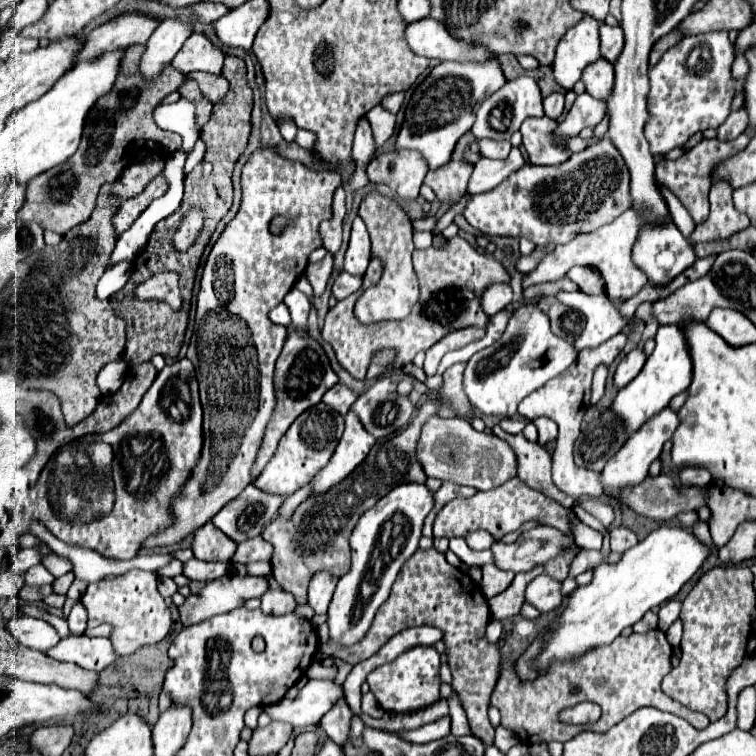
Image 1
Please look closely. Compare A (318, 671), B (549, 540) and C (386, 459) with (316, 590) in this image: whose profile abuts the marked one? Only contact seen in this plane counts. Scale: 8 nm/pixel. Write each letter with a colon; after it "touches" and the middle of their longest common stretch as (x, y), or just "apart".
A: apart
B: apart
C: touches (311, 578)

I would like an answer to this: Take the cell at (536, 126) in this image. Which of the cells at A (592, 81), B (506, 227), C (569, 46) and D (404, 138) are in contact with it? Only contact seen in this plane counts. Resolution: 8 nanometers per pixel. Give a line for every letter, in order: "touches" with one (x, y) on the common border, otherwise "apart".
A: apart
B: touches (550, 165)
C: apart
D: apart

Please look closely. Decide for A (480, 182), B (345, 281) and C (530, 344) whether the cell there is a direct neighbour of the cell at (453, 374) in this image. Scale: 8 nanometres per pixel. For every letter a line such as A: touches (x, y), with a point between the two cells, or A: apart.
A: apart
B: apart
C: touches (464, 389)

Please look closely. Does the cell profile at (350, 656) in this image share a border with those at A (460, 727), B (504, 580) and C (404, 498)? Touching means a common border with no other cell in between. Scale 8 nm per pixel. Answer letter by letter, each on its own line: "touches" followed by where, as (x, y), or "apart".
A: touches (464, 710)
B: touches (482, 592)
C: touches (378, 607)

